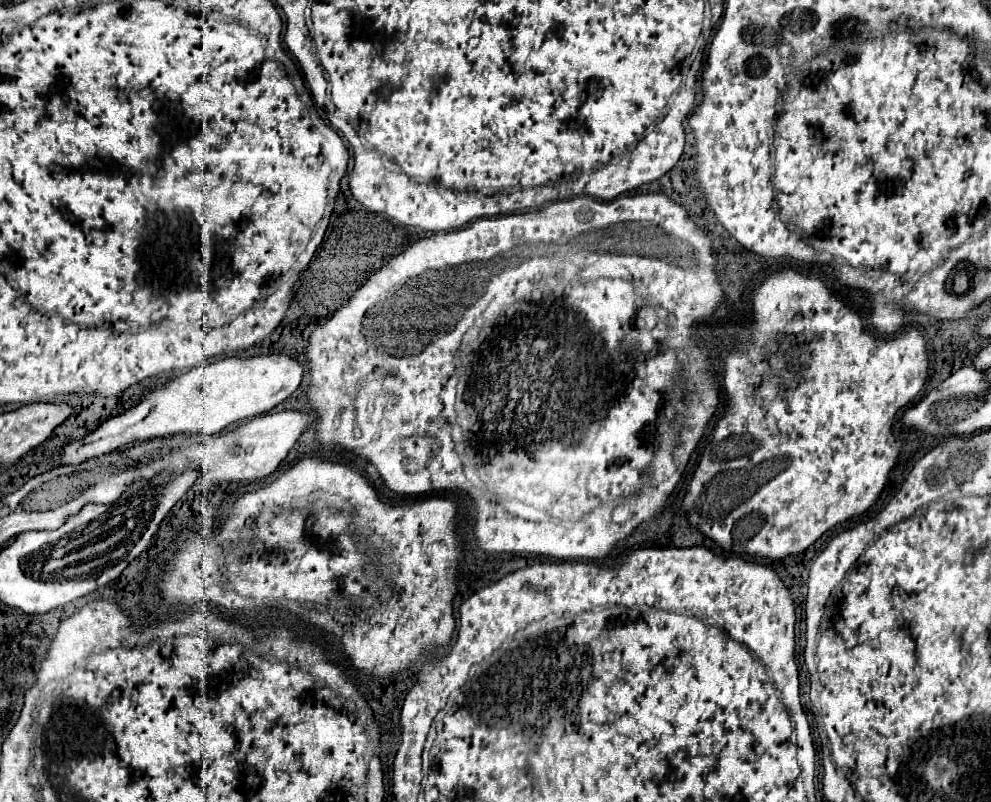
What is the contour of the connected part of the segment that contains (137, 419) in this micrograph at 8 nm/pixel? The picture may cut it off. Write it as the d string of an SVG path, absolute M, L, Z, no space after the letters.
M261 354L261 356L231 356L231 358L223 358L211 364L203 364L203 366L195 366L193 370L177 376L171 384L165 384L161 388L157 388L153 394L149 394L139 406L131 408L127 414L117 416L117 418L109 418L107 422L103 422L95 432L83 436L81 440L73 440L69 442L63 450L61 456L57 460L59 466L75 466L75 464L83 464L87 460L93 460L95 456L103 456L103 454L111 454L121 450L123 446L131 444L131 442L147 442L147 440L155 440L155 438L167 438L167 436L175 436L175 434L219 434L223 428L239 422L239 420L247 420L247 418L255 418L267 410L271 410L273 406L281 404L287 396L291 396L299 384L303 380L303 366L297 362L297 358L289 356L289 354Z

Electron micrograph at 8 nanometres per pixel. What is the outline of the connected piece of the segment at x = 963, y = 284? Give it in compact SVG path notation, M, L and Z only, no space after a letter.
M959 270L959 272L955 274L955 278L953 278L953 292L965 294L965 292L969 290L969 284L971 284L969 272L967 272L967 270Z

